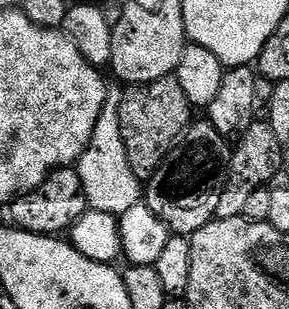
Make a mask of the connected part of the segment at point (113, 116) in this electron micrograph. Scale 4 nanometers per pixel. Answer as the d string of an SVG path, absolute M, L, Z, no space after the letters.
M107 96L106 105L100 111L100 119L96 119L96 131L92 131L92 139L80 155L76 166L80 175L80 183L84 187L87 206L96 213L111 213L121 217L124 211L140 204L144 197L144 185L128 164L128 151L124 151L124 135L120 135L119 98Z

